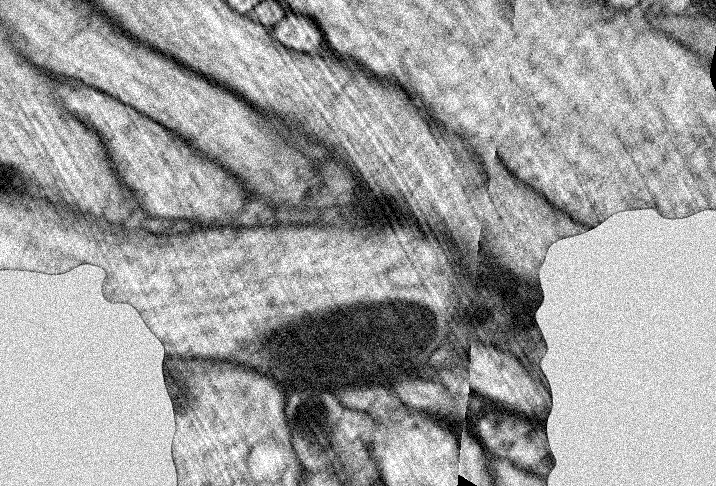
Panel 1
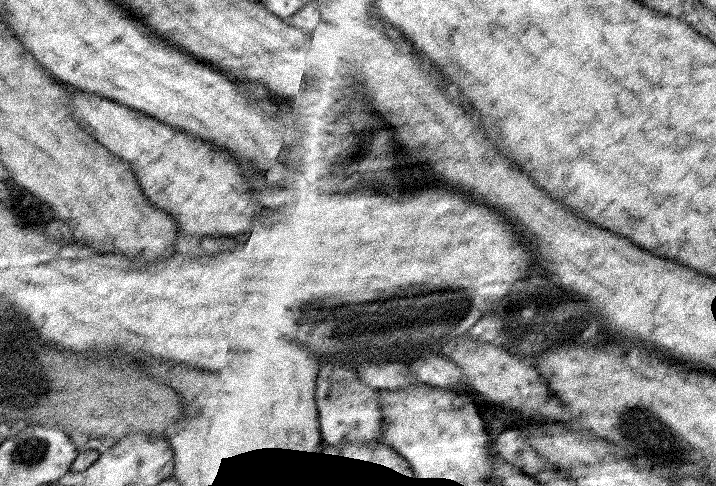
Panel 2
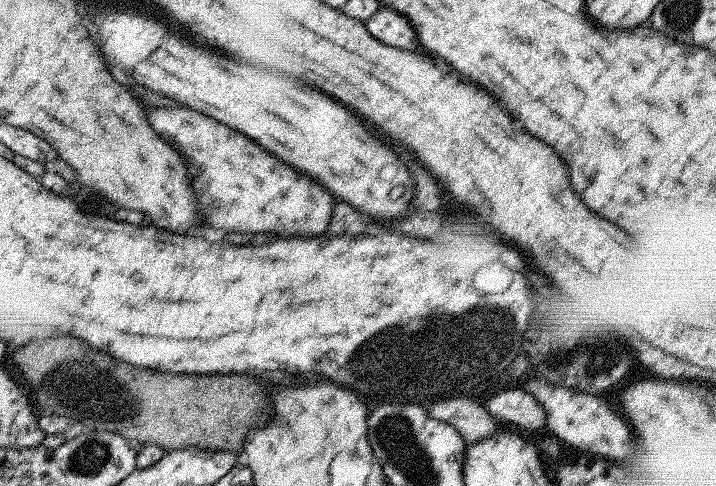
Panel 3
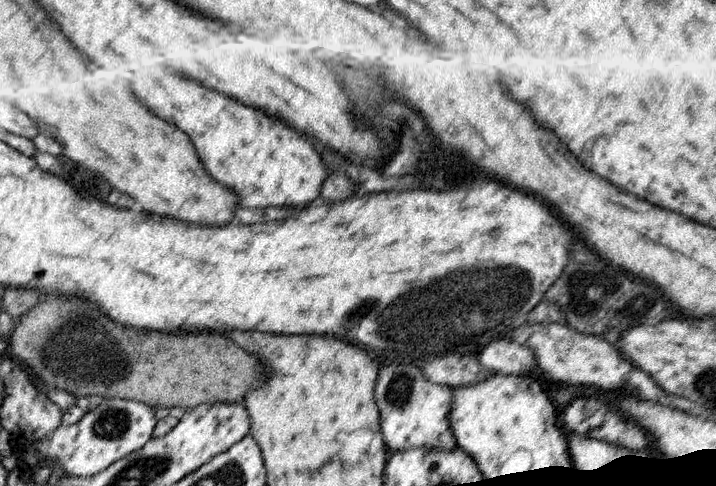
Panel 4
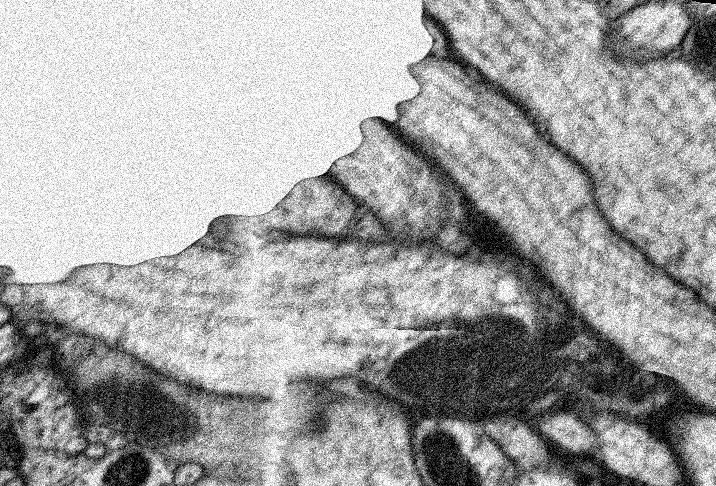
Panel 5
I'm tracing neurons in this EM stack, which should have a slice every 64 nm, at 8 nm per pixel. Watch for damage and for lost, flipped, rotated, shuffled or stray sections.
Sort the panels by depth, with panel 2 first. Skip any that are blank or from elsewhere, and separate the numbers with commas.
2, 4, 1, 3, 5

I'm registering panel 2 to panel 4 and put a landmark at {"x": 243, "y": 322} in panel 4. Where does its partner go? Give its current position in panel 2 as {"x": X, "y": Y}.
{"x": 172, "y": 358}

